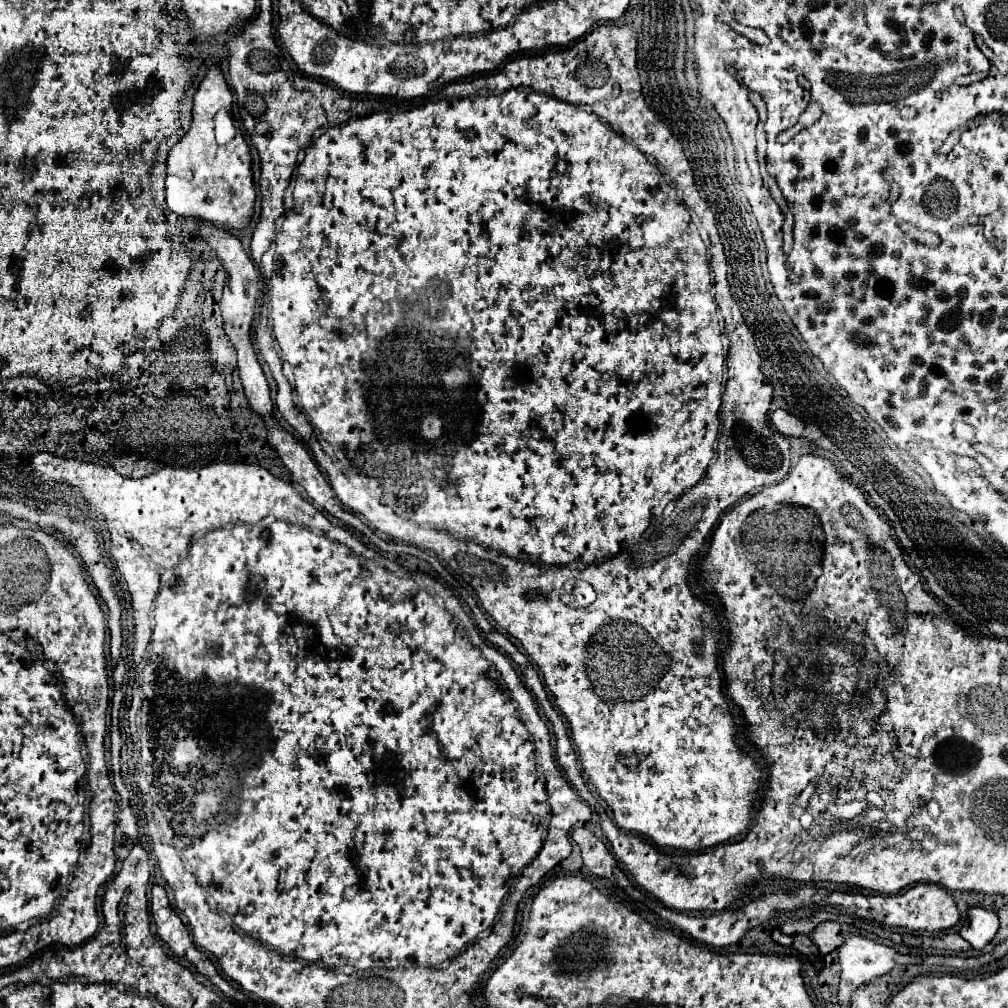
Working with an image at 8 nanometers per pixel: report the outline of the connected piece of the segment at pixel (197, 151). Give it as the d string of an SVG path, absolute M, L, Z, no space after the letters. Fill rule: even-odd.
M213 66L203 82L199 84L199 90L193 98L193 118L189 132L171 148L167 158L167 206L179 216L195 218L213 222L217 226L241 230L247 228L253 218L253 204L255 204L255 186L253 186L253 172L251 172L251 152L241 132L237 132L237 138L229 140L227 144L219 146L215 140L215 114L219 110L231 110L231 92L225 84L225 78L217 66Z

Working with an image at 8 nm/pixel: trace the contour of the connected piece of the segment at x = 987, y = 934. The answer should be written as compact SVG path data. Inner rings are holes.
M973 906L967 912L967 922L961 928L961 938L965 938L975 950L985 948L999 930L999 916L993 910Z

